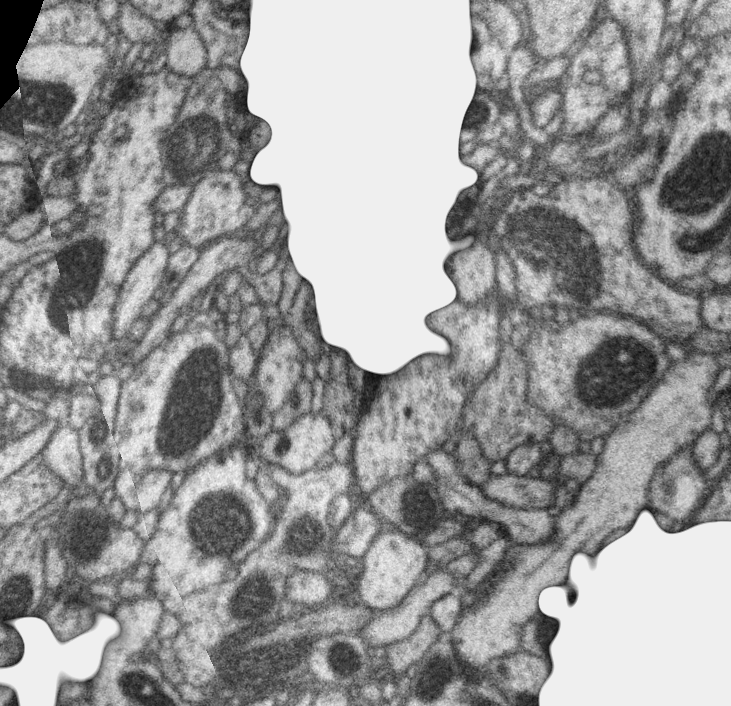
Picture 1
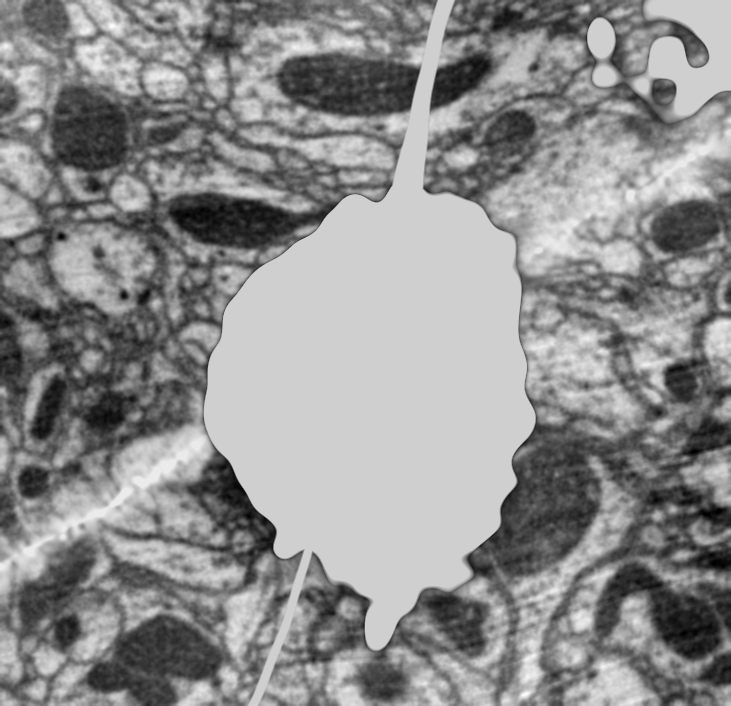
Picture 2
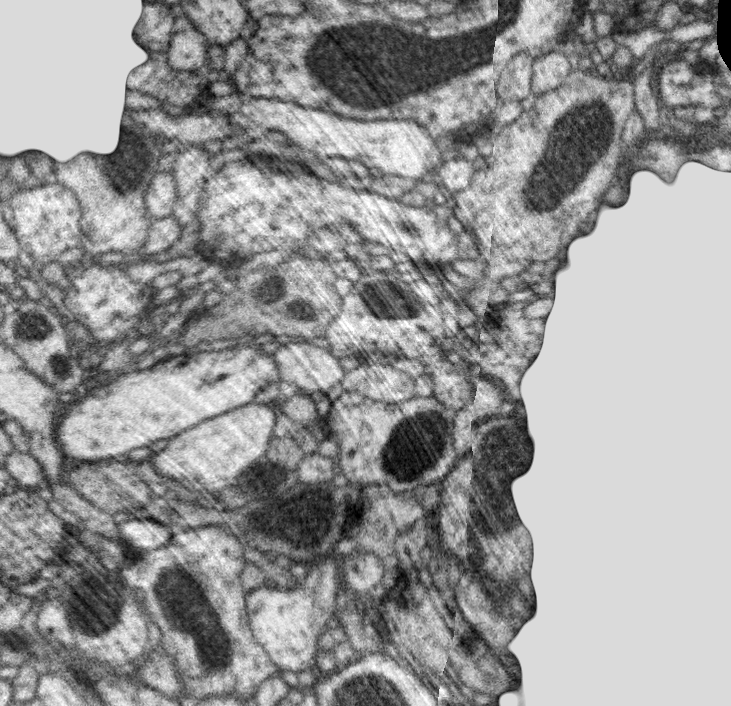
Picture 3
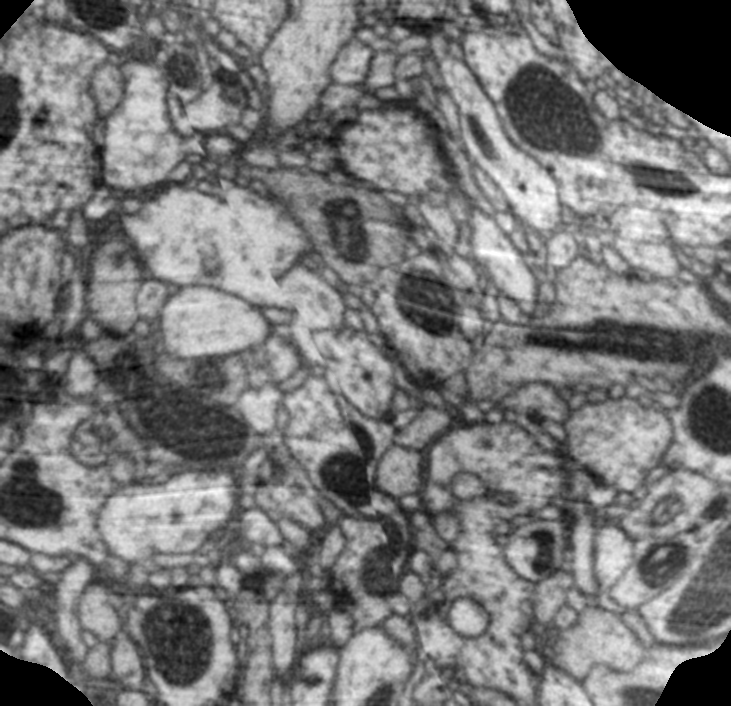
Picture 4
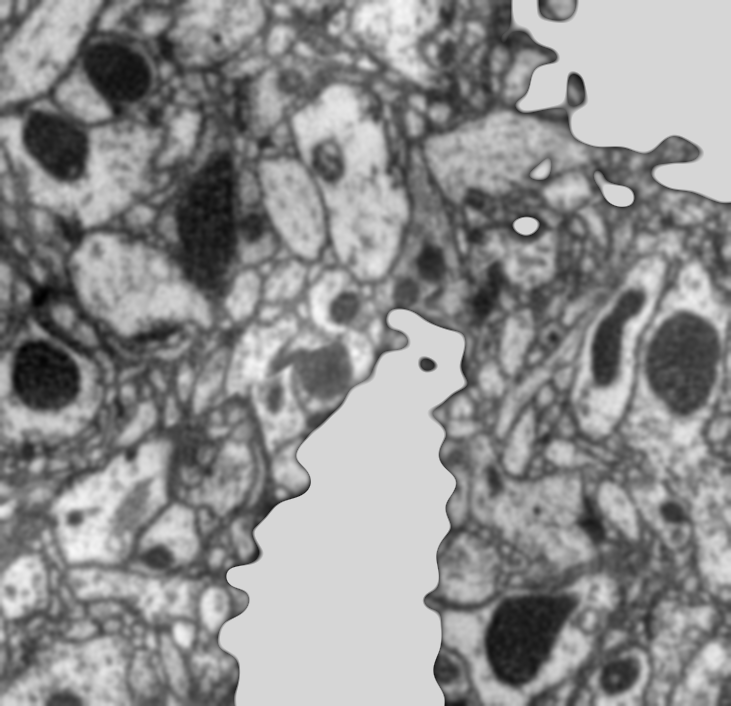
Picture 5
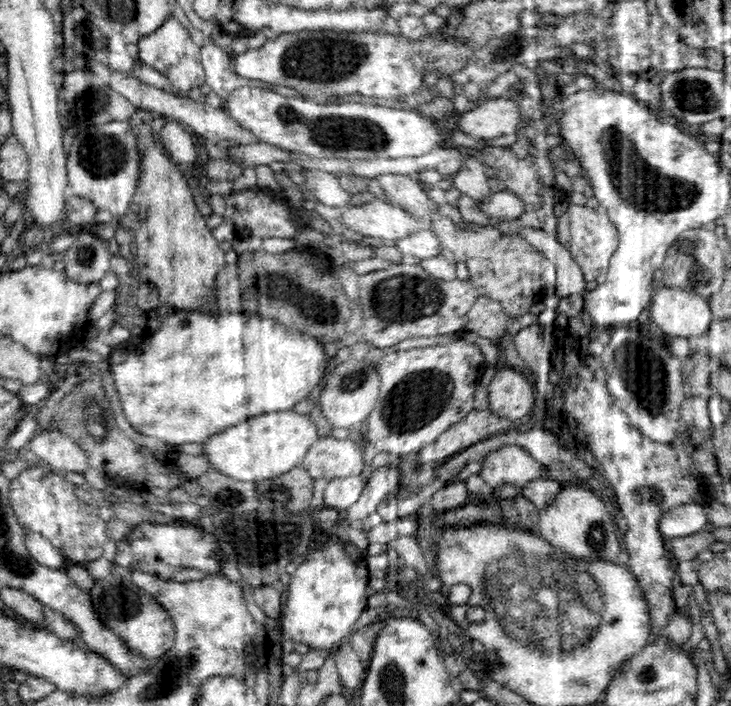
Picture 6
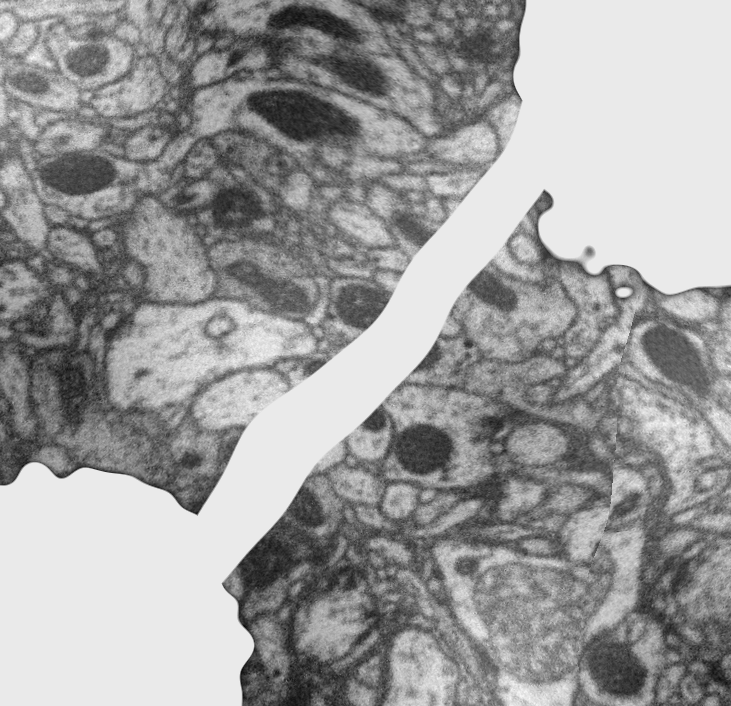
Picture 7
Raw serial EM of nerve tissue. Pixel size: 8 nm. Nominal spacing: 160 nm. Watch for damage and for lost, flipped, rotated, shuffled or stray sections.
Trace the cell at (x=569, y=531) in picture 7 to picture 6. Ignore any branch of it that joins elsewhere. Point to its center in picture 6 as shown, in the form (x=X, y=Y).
(x=582, y=526)

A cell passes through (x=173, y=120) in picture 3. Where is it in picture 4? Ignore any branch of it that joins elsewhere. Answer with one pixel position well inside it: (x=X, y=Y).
(x=375, y=0)

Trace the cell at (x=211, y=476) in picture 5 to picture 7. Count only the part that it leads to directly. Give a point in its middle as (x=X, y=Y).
(x=521, y=496)

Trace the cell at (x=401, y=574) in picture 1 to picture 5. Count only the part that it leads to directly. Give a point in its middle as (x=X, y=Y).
(x=295, y=210)

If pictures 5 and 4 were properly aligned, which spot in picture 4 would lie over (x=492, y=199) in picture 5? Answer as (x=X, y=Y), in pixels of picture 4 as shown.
(x=329, y=124)

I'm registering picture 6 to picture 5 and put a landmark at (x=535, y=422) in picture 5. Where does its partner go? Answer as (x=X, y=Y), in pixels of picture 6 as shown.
(x=444, y=197)

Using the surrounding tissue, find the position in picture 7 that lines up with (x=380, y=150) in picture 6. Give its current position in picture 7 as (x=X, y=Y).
(x=356, y=148)

